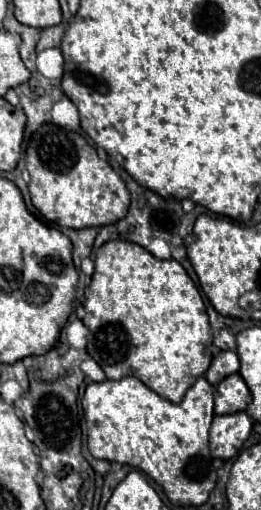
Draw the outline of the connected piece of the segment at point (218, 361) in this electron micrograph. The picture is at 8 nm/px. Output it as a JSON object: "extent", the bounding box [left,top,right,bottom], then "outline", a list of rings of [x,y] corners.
{"extent":[206,351,240,385],"outline":[[[220,351],[214,359],[212,359],[212,365],[208,367],[206,371],[206,379],[210,385],[218,385],[224,377],[236,373],[240,369],[240,361],[238,361],[238,355],[234,351]]]}

